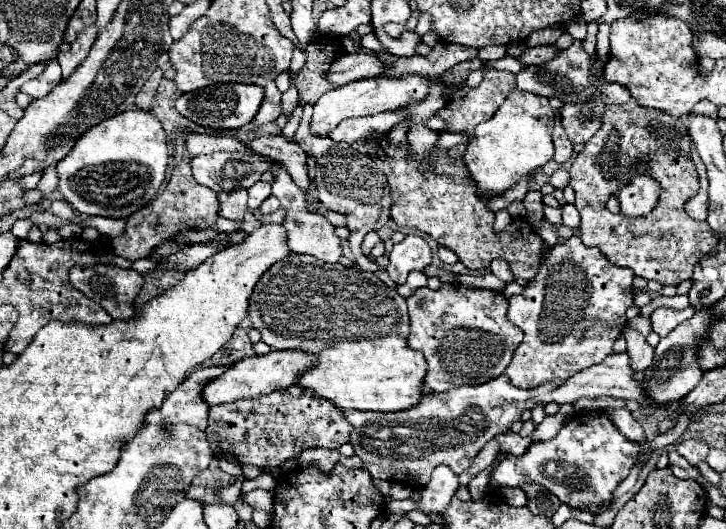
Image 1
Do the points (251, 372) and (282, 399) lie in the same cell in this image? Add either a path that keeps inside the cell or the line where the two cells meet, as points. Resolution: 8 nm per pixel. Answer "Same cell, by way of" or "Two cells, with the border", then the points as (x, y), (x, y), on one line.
Two cells, with the border (210, 407), (234, 402), (238, 399), (266, 396), (271, 394), (271, 392), (287, 389), (289, 386), (297, 383)

